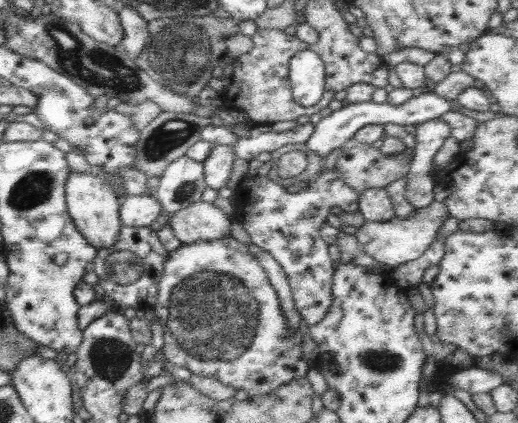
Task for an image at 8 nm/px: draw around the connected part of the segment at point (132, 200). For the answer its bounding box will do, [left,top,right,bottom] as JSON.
[121,194,164,227]

